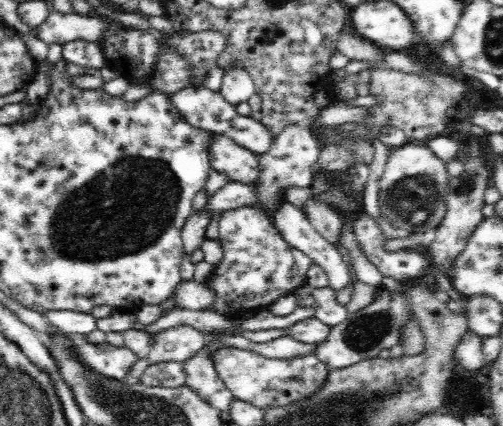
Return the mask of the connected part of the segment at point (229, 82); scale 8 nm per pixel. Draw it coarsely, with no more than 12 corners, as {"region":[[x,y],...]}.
{"region":[[244,68],[223,73],[220,93],[238,105],[256,93]]}

